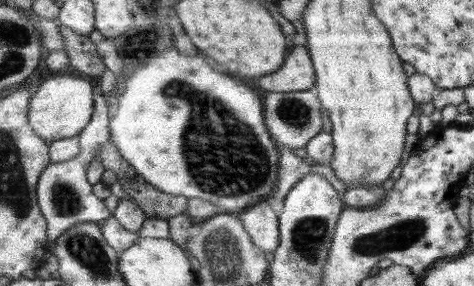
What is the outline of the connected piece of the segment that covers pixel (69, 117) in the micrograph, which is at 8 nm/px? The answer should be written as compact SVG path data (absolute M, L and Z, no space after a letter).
M66 72L40 84L36 94L30 98L28 118L37 135L46 141L55 141L79 135L90 122L92 112L92 86L88 81Z

